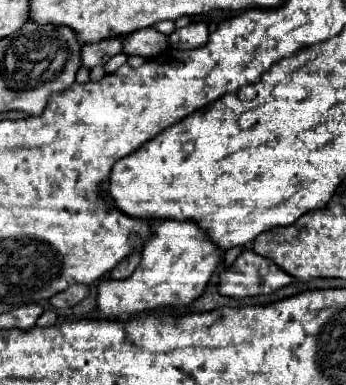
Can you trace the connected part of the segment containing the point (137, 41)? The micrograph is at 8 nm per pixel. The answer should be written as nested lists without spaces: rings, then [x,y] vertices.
[[[154,27],[136,31],[136,35],[126,35],[124,39],[124,53],[138,55],[138,57],[154,57],[168,49],[168,37],[158,33]]]

